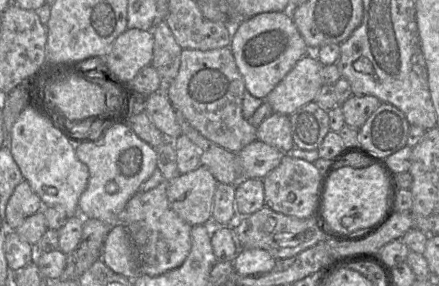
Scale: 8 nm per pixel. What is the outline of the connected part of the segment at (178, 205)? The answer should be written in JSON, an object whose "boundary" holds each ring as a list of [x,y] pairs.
{"boundary":[[[203,165],[167,181],[166,194],[171,208],[191,226],[212,220],[217,180]]]}

